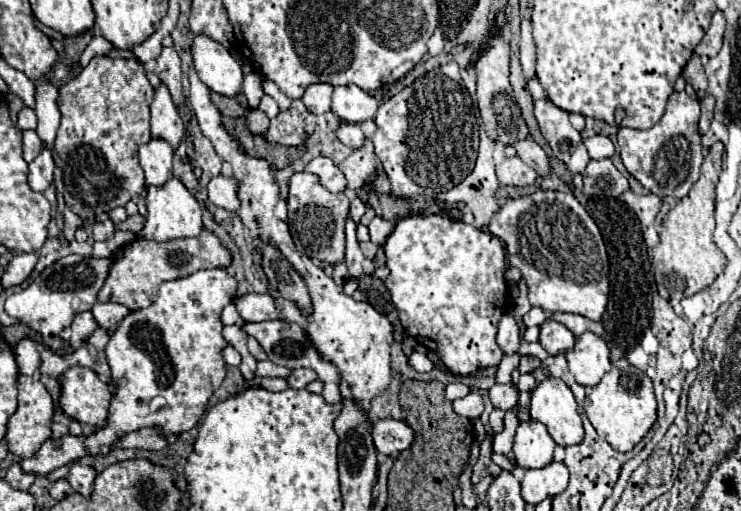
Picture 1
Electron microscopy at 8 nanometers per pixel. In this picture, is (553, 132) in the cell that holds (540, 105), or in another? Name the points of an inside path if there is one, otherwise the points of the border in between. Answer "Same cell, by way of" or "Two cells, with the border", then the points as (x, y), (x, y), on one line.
Same cell, by way of (542, 120)

